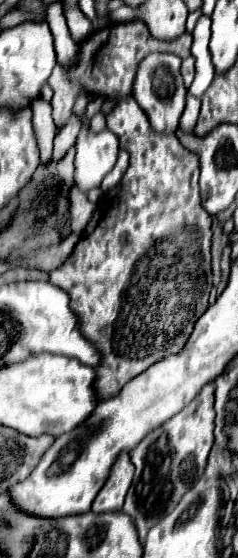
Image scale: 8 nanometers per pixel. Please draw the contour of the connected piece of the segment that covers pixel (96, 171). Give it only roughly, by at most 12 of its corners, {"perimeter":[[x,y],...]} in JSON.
{"perimeter":[[84,124],[76,140],[76,186],[98,188],[118,160],[110,130]]}

